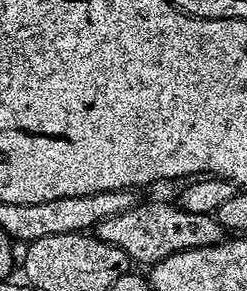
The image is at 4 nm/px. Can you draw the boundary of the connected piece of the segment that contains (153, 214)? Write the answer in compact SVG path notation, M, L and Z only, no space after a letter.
M162 201L134 205L123 213L111 212L100 222L100 229L102 240L126 252L131 262L146 261L145 263L152 263L181 249L212 245L224 237L224 230L219 225L217 216L184 211L177 203L165 205Z

